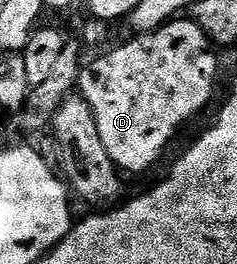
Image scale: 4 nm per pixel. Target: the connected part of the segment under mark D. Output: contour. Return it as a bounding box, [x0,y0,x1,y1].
[77,17,218,171]

